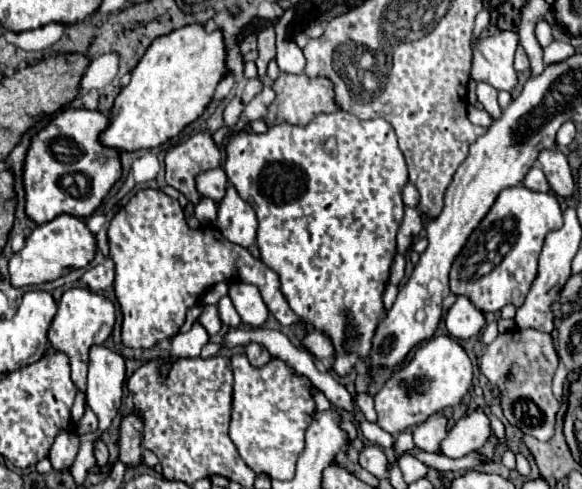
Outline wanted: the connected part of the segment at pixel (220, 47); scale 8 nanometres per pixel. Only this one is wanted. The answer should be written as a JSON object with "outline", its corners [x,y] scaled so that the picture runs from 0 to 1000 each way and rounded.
{"outline":[[[330,49],[316,53],[309,61],[299,61],[285,74],[268,78],[251,110],[241,119],[241,127],[227,143],[223,172],[206,184],[206,192],[196,204],[196,217],[189,225],[189,258],[172,274],[172,290],[182,303],[199,303],[210,311],[230,311],[244,303],[268,303],[292,286],[296,278],[306,278],[316,258],[333,249],[351,221],[361,213],[368,180],[381,164],[388,135],[385,135],[385,78],[378,61],[354,65],[351,53]]]}

